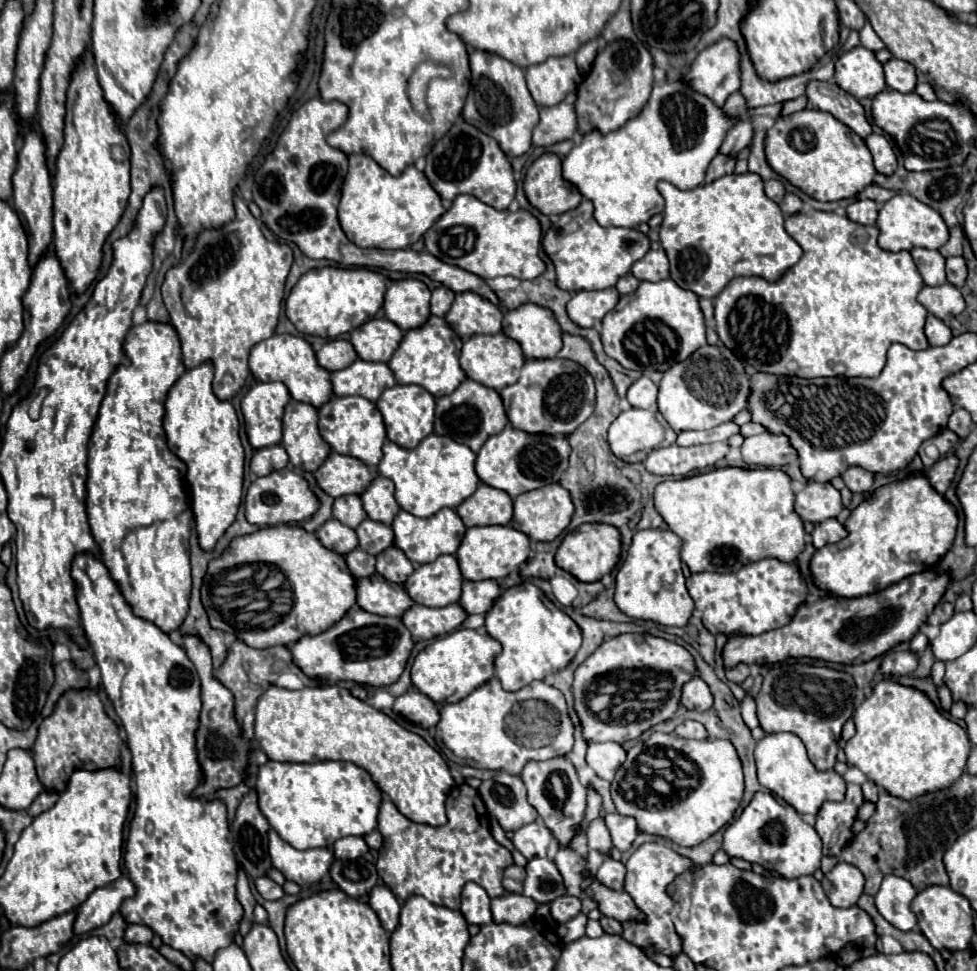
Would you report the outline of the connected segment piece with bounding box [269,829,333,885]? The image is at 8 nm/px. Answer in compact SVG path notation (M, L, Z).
M273 829L269 831L269 853L273 855L273 867L279 869L287 881L299 885L321 881L333 863L333 853L329 849L299 851L285 843Z

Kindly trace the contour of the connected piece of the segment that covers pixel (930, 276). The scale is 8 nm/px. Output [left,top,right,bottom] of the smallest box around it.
[911,249,947,285]

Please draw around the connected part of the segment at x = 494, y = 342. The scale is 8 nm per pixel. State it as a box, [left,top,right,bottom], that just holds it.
[459,333,525,391]

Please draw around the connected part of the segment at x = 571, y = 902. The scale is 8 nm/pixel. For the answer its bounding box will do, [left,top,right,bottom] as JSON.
[551,895,581,923]

